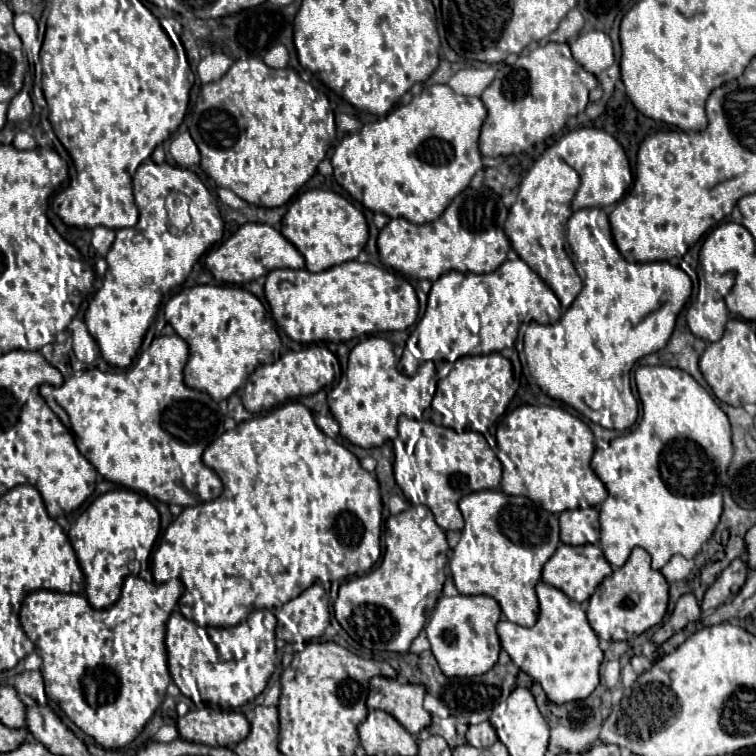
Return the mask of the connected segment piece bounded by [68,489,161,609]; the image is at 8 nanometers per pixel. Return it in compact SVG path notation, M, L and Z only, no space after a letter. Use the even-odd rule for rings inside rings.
M114 489L100 495L74 521L68 537L86 577L86 599L94 609L106 609L118 601L122 583L130 575L128 563L138 560L134 559L134 545L138 543L140 531L156 531L158 537L160 528L156 507L146 499L146 495L130 489Z

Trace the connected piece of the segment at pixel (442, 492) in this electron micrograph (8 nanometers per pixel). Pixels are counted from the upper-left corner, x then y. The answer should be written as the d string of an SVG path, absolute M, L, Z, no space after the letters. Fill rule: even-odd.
M401 416L393 449L394 478L403 495L414 505L430 507L436 523L446 531L460 531L464 527L464 519L458 509L462 495L472 493L472 489L498 489L502 479L502 463L486 443L484 435L476 431L457 433L430 421Z

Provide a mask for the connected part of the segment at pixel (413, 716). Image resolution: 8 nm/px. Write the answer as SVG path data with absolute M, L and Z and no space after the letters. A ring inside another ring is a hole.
M372 677L372 681L368 681L366 707L390 713L402 727L416 735L432 721L430 713L422 707L424 695L424 685L404 685L388 677Z

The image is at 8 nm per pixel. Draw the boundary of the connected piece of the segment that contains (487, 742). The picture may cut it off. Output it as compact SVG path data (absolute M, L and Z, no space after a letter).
M484 721L484 723L478 723L478 725L470 725L466 739L474 747L490 747L498 741L498 735L496 735L494 727L488 721Z

